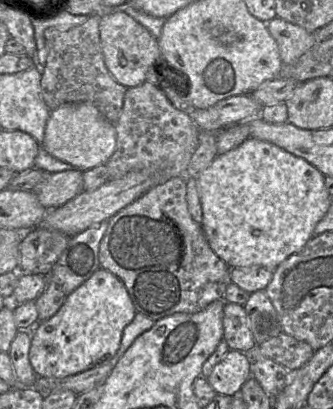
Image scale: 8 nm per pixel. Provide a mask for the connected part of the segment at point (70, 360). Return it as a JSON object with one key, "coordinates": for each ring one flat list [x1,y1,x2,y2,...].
{"coordinates":[[103,268,96,270,84,283,66,296,59,311,32,329,29,359,40,379,63,379,97,367,113,359,117,353,124,328,132,322,137,311,124,283]]}

